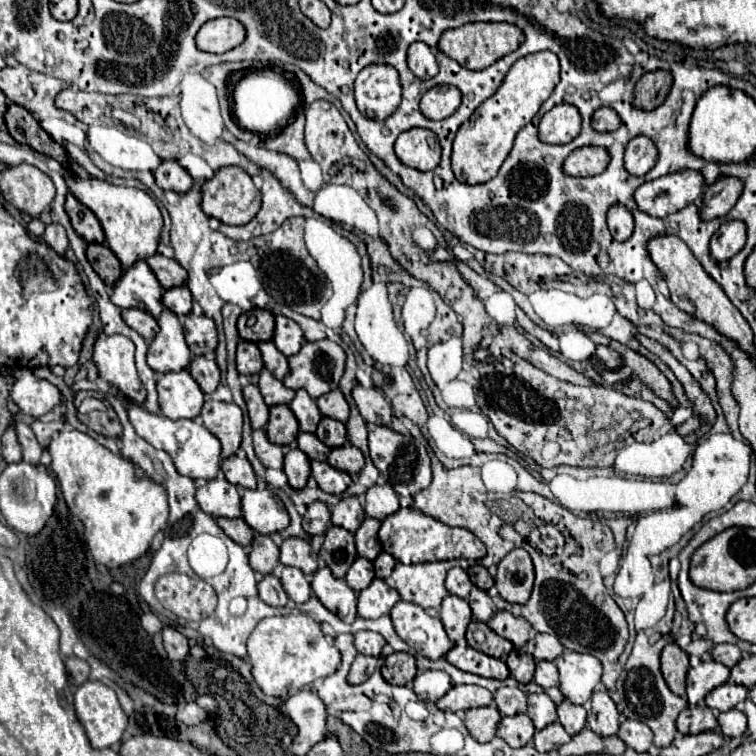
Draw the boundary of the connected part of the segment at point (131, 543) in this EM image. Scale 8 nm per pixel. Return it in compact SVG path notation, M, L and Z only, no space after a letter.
M63 430L49 444L55 472L69 510L85 524L85 542L99 564L119 568L147 552L153 536L167 526L167 496L151 478L137 480L133 462L109 452L89 434Z

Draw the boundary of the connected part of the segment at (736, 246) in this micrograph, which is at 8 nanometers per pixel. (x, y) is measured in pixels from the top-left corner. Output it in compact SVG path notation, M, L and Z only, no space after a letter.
M727 220L719 226L711 238L711 254L717 262L729 262L743 246L747 238L747 226L743 220Z

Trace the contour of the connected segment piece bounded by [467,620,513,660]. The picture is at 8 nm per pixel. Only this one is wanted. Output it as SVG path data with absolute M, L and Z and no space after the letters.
M473 620L467 626L467 642L471 648L485 652L499 660L505 660L509 656L509 652L513 650L513 644L509 640L501 638L485 622L477 622L477 620Z

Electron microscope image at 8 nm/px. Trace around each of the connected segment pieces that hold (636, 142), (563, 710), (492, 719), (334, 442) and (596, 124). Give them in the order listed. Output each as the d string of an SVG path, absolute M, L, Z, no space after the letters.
M635 136L625 150L625 168L633 176L645 176L659 158L659 152L655 152L655 144L647 140L647 136Z
M563 700L559 706L557 706L557 716L559 716L559 722L563 724L563 728L573 736L577 732L581 732L585 728L585 708L583 706L577 706L569 700Z
M493 704L483 706L483 708L469 708L465 712L465 726L467 726L469 734L479 742L489 742L495 738L499 720L501 720L501 716Z
M323 418L317 426L317 438L321 442L325 442L329 448L337 448L343 446L347 442L347 428L343 422L339 420L331 420L331 418Z
M603 106L603 108L595 110L595 114L593 114L593 128L599 132L611 132L611 130L619 128L619 124L621 124L621 118L613 108Z

